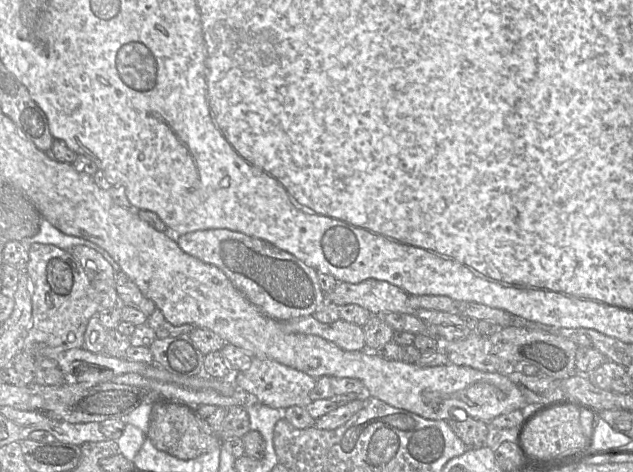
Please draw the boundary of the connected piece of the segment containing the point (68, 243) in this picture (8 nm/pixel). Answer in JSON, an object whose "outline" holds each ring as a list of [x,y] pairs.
{"outline":[[[42,216],[38,233],[33,237],[24,238],[19,242],[25,245],[27,248],[33,243],[42,243],[52,244],[60,249],[68,251],[71,251],[74,246],[84,245],[98,251],[104,257],[104,259],[106,259],[111,264],[115,273],[119,270],[119,266],[116,261],[103,248],[84,238],[62,233]]]}

